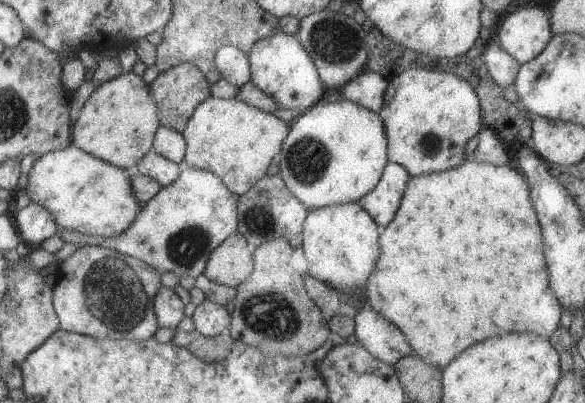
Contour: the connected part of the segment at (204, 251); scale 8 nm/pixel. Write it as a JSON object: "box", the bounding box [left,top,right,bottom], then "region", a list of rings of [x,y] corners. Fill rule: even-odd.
{"box":[60,163,239,278],"region":[[[181,163],[180,176],[145,203],[123,233],[115,237],[83,235],[78,231],[60,229],[66,243],[98,245],[134,257],[160,274],[172,272],[178,278],[196,278],[205,271],[210,253],[223,240],[237,232],[239,212],[236,196],[214,173]]]}

